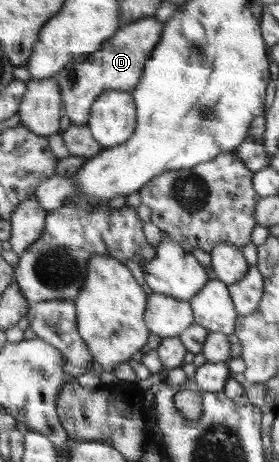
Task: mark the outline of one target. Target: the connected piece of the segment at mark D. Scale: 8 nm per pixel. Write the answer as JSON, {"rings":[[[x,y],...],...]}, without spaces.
{"rings":[[[155,16],[145,17],[122,26],[111,38],[103,42],[101,50],[97,53],[72,61],[61,73],[53,77],[59,88],[62,114],[69,118],[71,124],[86,125],[89,112],[92,112],[91,104],[94,104],[103,94],[111,90],[133,92],[140,85],[145,64],[159,42],[161,30],[163,24],[159,24]]]}

